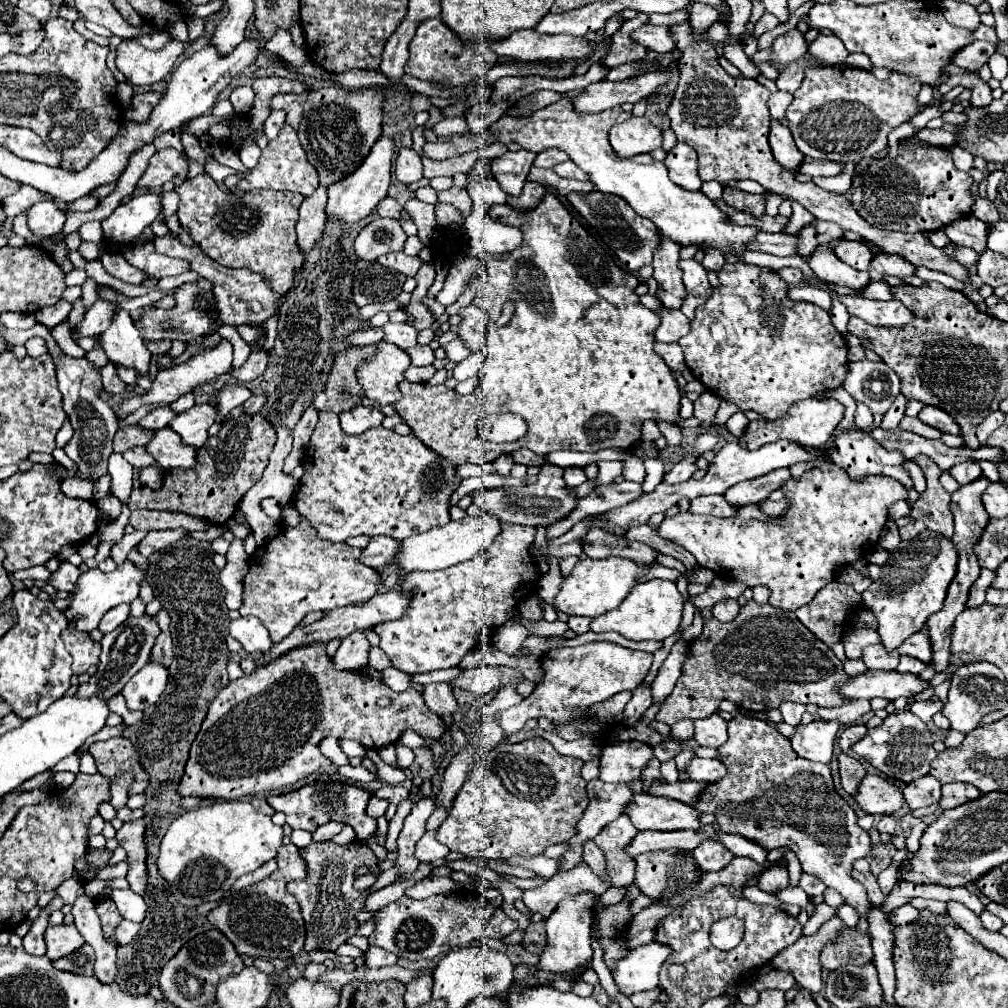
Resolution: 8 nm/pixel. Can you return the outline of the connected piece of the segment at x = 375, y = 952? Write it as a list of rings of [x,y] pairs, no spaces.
[[[369,948],[369,952],[365,954],[365,964],[373,966],[373,968],[381,968],[381,966],[395,966],[399,964],[399,958],[395,958],[391,952],[383,950],[383,948]]]

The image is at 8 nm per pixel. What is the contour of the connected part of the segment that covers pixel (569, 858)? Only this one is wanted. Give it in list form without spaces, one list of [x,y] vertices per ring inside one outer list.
[[[591,780],[587,784],[589,806],[583,812],[579,824],[575,824],[575,836],[567,840],[569,850],[563,852],[561,870],[571,870],[583,862],[583,844],[595,838],[607,822],[613,822],[623,808],[633,798],[627,784],[605,784],[601,780]]]

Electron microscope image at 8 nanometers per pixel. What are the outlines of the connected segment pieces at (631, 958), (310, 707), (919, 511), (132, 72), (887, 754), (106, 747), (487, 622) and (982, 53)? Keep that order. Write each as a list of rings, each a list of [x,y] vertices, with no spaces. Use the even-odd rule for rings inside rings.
[[[649,942],[619,960],[615,968],[609,968],[619,992],[631,996],[635,992],[657,988],[661,964],[669,958],[669,954],[671,948],[665,948],[665,944]]]
[[[309,644],[283,654],[275,662],[255,670],[251,676],[243,676],[217,692],[209,706],[209,714],[203,720],[195,742],[191,744],[185,774],[177,792],[183,798],[197,796],[221,800],[281,792],[289,786],[299,786],[309,774],[323,772],[331,766],[331,760],[325,758],[317,748],[321,738],[333,734],[335,738],[355,738],[365,748],[383,748],[395,744],[407,728],[435,740],[439,740],[445,732],[443,720],[429,712],[421,692],[415,688],[393,692],[381,680],[369,680],[361,672],[339,672],[325,654],[325,644]],[[383,696],[391,698],[393,704],[387,708],[377,706],[377,700]]]
[[[917,456],[915,462],[919,464],[919,468],[927,478],[927,490],[913,504],[908,516],[915,520],[923,520],[929,530],[951,538],[953,536],[953,514],[949,510],[951,494],[939,482],[941,470],[927,456]]]
[[[171,38],[161,50],[147,50],[133,40],[123,40],[117,48],[117,68],[125,74],[127,82],[147,86],[171,74],[177,58],[183,54],[185,44]]]
[[[909,710],[889,714],[879,728],[871,728],[865,738],[861,738],[857,744],[853,744],[853,752],[869,762],[873,768],[883,772],[885,776],[893,780],[901,780],[905,784],[911,784],[913,780],[927,776],[931,770],[931,760],[935,760],[937,752],[933,748],[933,738],[927,728],[927,724],[911,714]]]
[[[119,736],[119,738],[109,738],[105,742],[95,742],[95,744],[91,744],[89,752],[93,754],[93,758],[97,762],[97,770],[105,778],[115,780],[121,772],[133,774],[133,784],[127,790],[129,796],[139,794],[147,788],[147,784],[149,784],[147,772],[141,768],[139,754],[127,738]]]
[[[501,523],[499,538],[475,558],[447,570],[405,574],[401,590],[411,592],[405,616],[373,628],[379,636],[379,648],[387,654],[391,664],[407,674],[459,666],[465,652],[477,646],[479,634],[493,632],[505,624],[519,598],[534,590],[529,582],[535,582],[537,574],[531,576],[535,564],[529,547],[535,533],[533,526]]]
[[[973,42],[969,46],[965,46],[963,50],[959,50],[953,56],[953,64],[957,64],[959,68],[963,68],[965,72],[977,72],[983,64],[987,64],[989,56],[997,50],[997,44],[991,42]]]

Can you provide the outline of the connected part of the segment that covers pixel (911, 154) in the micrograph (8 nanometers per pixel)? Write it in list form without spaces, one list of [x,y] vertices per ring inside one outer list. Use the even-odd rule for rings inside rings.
[[[899,144],[899,154],[893,160],[879,160],[863,168],[853,186],[845,194],[855,210],[871,224],[883,230],[901,232],[935,232],[951,220],[971,214],[973,178],[955,168],[951,152],[941,146],[907,148]]]

